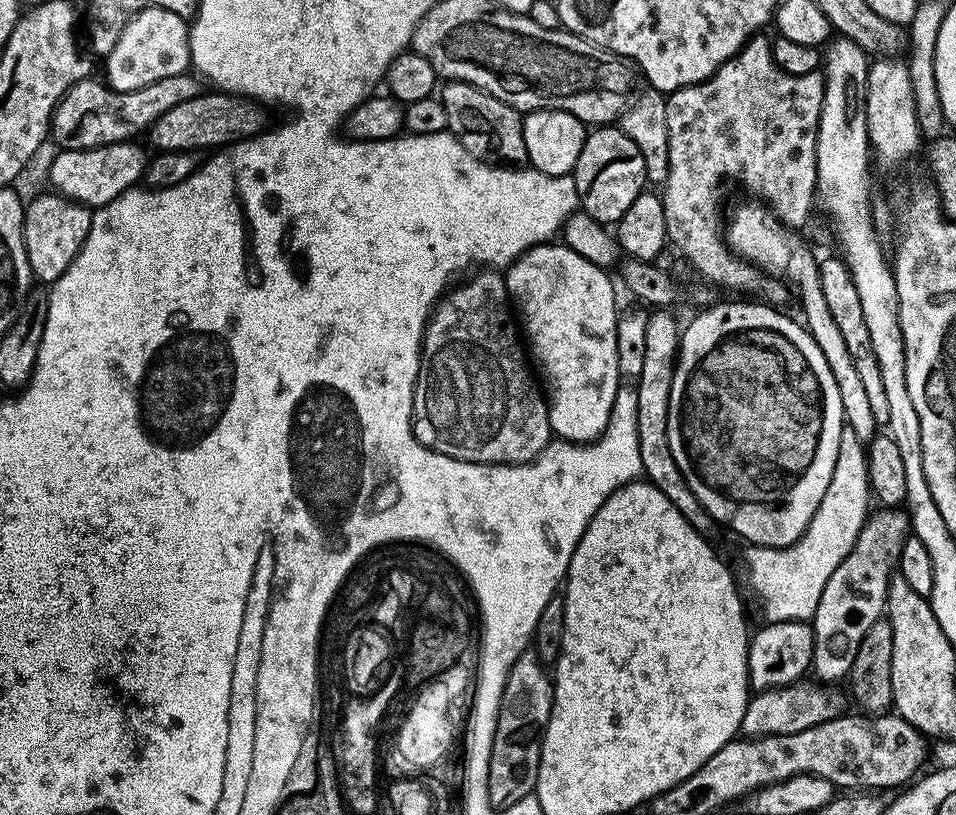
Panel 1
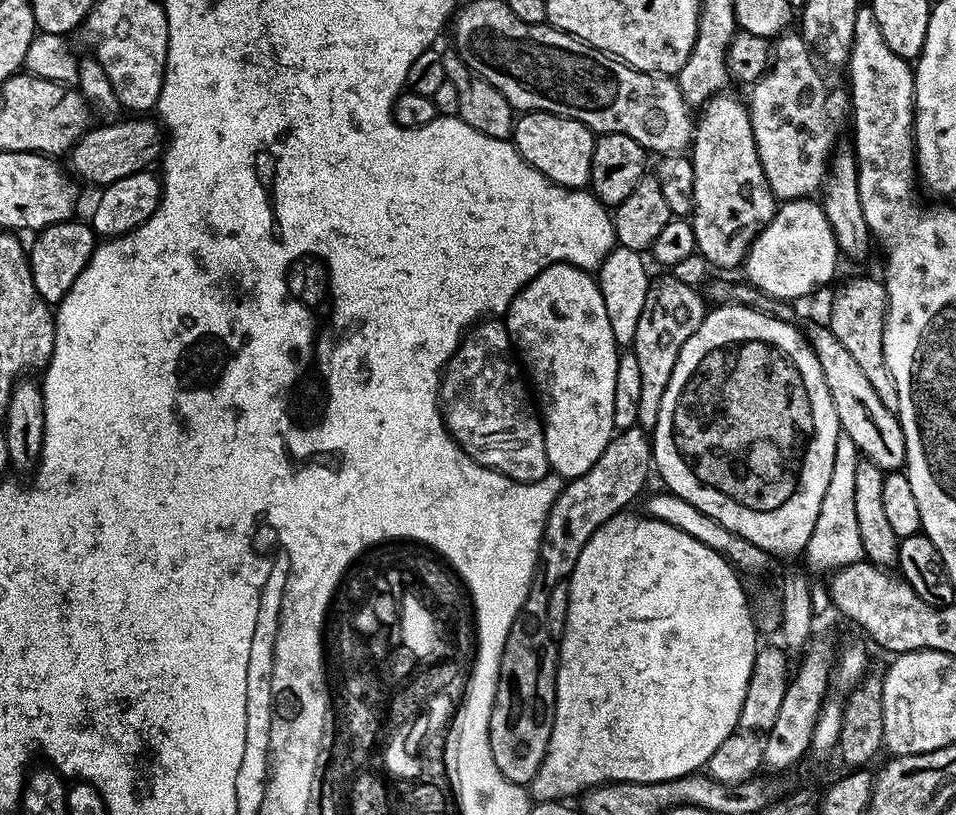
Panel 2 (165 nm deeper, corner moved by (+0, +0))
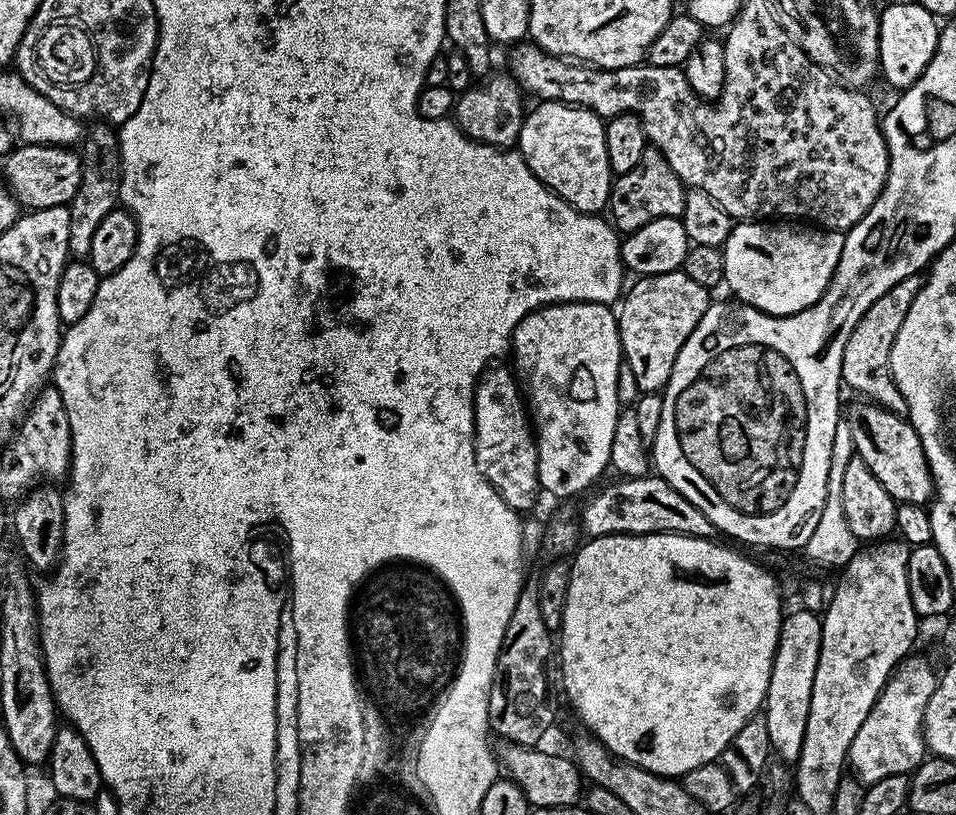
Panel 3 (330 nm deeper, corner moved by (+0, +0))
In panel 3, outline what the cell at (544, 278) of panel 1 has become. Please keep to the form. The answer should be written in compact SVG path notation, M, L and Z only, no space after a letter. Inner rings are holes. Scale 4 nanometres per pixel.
M545 304L543 308L527 312L522 322L518 322L512 335L510 352L516 355L514 368L519 383L524 386L532 384L532 397L527 397L526 404L531 419L538 425L534 435L541 489L552 496L587 493L593 487L591 484L603 474L604 468L606 472L609 467L616 417L622 411L615 388L622 359L617 313L606 304Z

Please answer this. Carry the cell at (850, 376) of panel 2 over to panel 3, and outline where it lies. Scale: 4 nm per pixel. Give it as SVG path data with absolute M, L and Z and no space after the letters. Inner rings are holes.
M860 403L864 404L856 404L846 412L846 423L852 431L855 455L866 462L870 474L874 474L874 478L878 478L878 482L886 486L886 490L896 501L902 504L927 505L934 495L932 475L914 426L905 417L895 416L874 403Z

